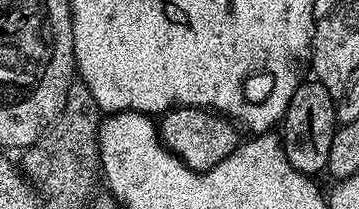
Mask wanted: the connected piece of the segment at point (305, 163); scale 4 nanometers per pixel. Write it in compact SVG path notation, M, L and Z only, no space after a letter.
M314 79L304 80L293 95L293 99L289 102L289 107L285 111L285 115L281 122L281 140L283 150L289 159L289 163L293 163L293 167L297 171L308 175L316 175L315 173L323 173L329 163L329 151L333 147L333 135L337 128L335 119L335 107L337 101L329 95L329 91L321 84L320 81Z

